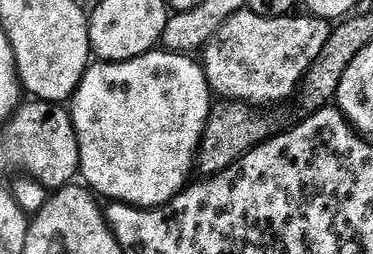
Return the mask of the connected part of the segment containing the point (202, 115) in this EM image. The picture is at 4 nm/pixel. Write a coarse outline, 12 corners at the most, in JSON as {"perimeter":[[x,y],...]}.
{"perimeter":[[156,49],[92,66],[82,182],[132,209],[185,191],[207,72]]}

